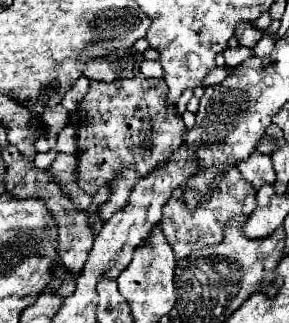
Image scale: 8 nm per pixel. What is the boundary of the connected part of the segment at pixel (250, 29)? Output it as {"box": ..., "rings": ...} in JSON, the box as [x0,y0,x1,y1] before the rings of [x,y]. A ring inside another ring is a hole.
{"box":[235,23,263,47],"rings":[[[239,23],[235,35],[239,39],[239,45],[243,47],[255,47],[257,41],[263,37],[263,33],[253,27],[253,23]]]}

